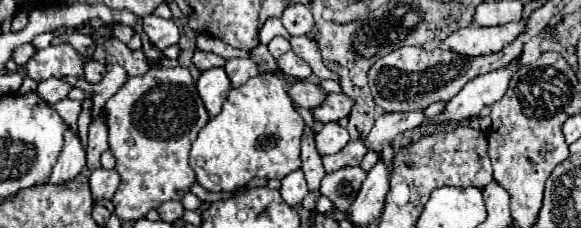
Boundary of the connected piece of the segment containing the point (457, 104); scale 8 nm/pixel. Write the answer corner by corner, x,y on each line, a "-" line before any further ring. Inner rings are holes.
521,56
515,58
507,68
499,68
495,72
487,72
465,84
457,96
453,96
443,110
443,114
431,118
431,122
441,120
465,120
477,116
483,106
491,106
493,102
501,100
507,92
511,76
521,68

